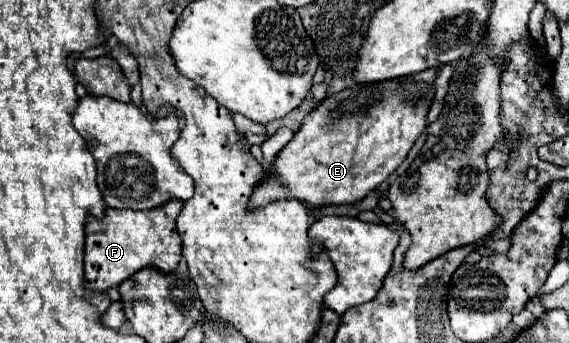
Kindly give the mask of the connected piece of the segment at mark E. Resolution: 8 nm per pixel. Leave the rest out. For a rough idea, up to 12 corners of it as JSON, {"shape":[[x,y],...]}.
{"shape":[[437,70],[325,98],[251,206],[355,204],[427,128]]}

